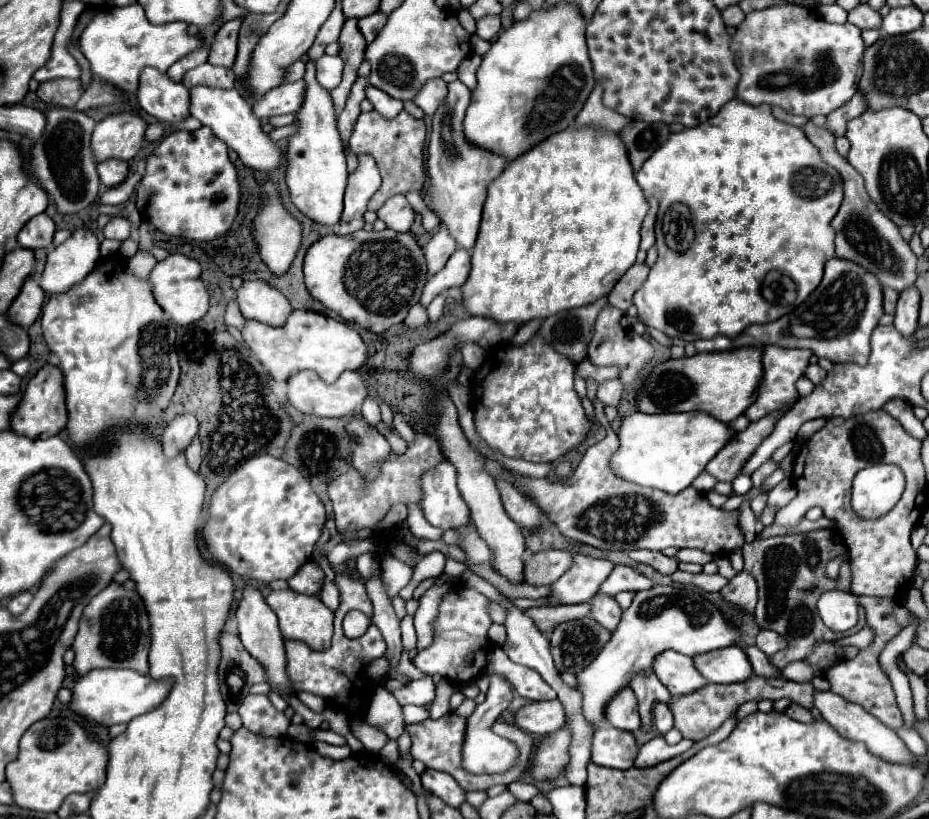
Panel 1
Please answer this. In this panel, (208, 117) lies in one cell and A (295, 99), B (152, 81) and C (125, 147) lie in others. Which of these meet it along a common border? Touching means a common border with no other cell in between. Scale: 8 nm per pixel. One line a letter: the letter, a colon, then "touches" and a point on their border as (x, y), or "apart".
A: touches (253, 112)
B: touches (189, 101)
C: apart

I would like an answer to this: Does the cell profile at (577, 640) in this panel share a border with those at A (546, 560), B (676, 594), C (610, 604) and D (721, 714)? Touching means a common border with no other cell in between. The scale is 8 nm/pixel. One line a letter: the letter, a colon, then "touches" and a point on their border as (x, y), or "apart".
A: apart
B: touches (595, 656)
C: touches (603, 626)
D: apart

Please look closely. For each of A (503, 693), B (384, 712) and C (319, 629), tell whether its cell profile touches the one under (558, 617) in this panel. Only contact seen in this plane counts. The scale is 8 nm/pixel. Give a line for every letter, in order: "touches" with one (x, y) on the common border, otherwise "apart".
A: apart
B: apart
C: apart

